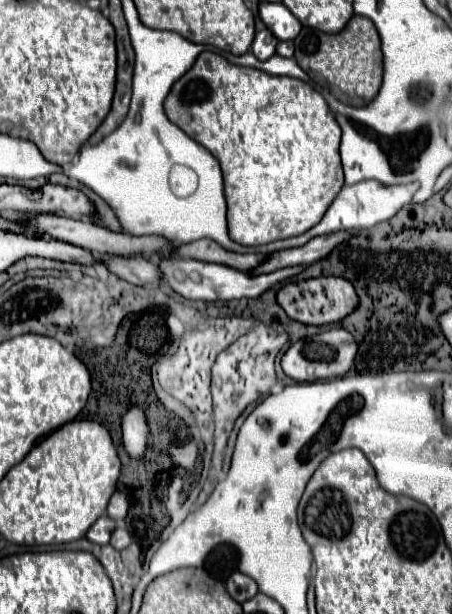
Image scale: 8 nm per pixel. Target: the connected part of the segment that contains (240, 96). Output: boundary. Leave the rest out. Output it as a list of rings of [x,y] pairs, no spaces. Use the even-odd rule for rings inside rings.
[[[202,51],[194,65],[172,85],[164,101],[164,111],[172,123],[218,159],[224,175],[230,239],[240,245],[258,247],[306,233],[322,219],[344,185],[338,153],[342,131],[324,97],[300,79],[274,77],[250,67],[238,67],[218,53]]]

